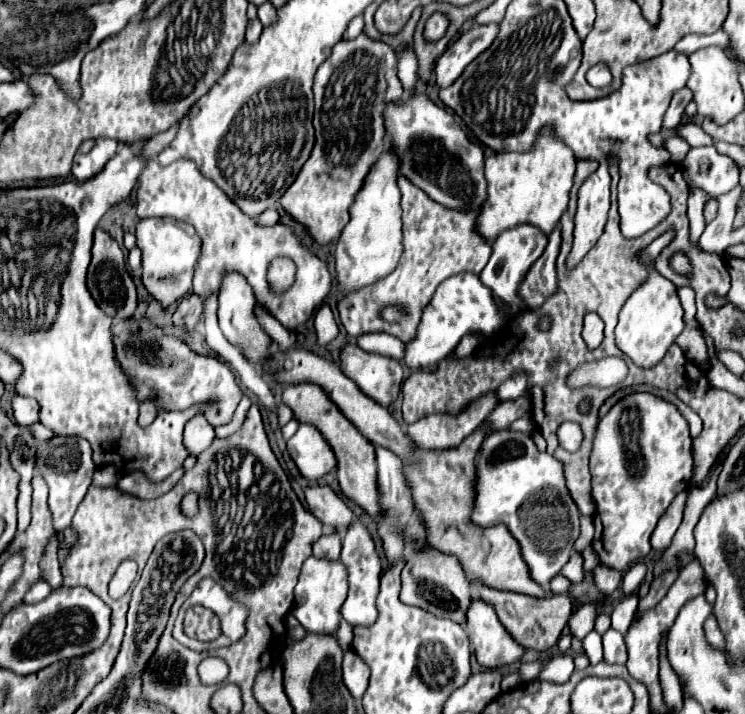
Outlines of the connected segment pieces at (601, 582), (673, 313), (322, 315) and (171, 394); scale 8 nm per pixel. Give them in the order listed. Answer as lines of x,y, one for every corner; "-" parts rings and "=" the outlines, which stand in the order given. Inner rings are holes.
599,564
599,566
593,570
593,578
595,578
597,588
599,588
603,594
611,594
611,592
621,584
621,572
615,570
615,568
609,568
609,566
605,566
605,564
=
651,272
645,284
641,284
623,304
619,324
615,328
615,341
617,348
637,366
651,368
663,359
683,328
683,308
675,284
663,278
659,272
=
329,306
319,307
316,313
314,328
317,334
317,343
320,346
326,346
337,337
339,329
=
137,314
127,320
117,320
117,326
113,328
115,356
125,376
135,384
137,400
145,402
147,398
153,398
159,412
173,412
187,410
191,402
201,402
215,396
219,404
209,408
205,416
214,428
229,424
237,404
243,398
243,390
235,382
235,374
229,364
213,356
201,356
195,350
191,350
189,356
187,346
177,336
171,336
171,332
151,332
157,328
159,326
155,326
155,322
-
147,346
155,348
155,360
147,358

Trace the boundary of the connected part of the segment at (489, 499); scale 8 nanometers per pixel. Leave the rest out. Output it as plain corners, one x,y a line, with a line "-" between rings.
509,428
493,433
483,441
477,472
475,524
483,528
499,522
505,524
521,544
523,558
529,564
535,582
549,588
551,578
567,564
573,544
579,538
581,512
567,490
563,462
547,452
539,452
530,434

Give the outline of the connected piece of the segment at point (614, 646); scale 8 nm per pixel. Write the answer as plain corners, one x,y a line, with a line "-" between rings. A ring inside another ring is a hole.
609,628
603,634
603,658
609,660
609,664
625,664
627,662
627,648
625,648
621,632

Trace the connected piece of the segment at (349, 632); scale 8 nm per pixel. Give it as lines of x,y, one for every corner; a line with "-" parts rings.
341,620
339,622
339,630
335,632
339,642
341,642
341,648
343,650
349,650
351,648
351,636
353,636
353,626
347,624
347,620

